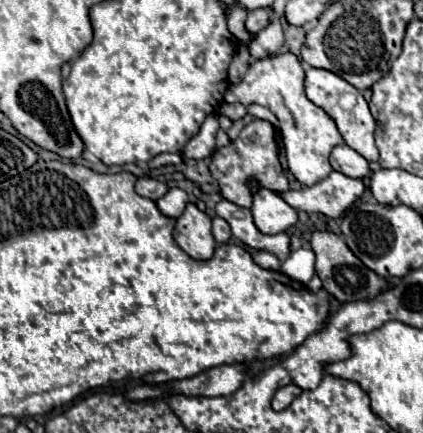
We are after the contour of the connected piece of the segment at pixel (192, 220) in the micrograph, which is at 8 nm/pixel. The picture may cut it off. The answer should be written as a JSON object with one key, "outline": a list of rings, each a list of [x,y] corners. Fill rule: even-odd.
{"outline":[[[195,203],[185,207],[185,213],[177,217],[173,229],[175,243],[193,259],[205,261],[213,257],[215,251],[215,237],[211,233],[211,219],[207,213],[199,211]]]}

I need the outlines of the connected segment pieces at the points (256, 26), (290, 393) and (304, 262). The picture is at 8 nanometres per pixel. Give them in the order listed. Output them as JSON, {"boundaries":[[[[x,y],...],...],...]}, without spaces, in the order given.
{"boundaries":[[[[269,7],[269,9],[251,9],[251,11],[247,13],[245,27],[247,27],[249,33],[257,35],[261,29],[265,29],[265,25],[269,25],[271,17],[273,17],[273,9],[271,9],[271,7]]],[[[285,385],[285,387],[281,387],[281,389],[275,393],[273,401],[271,401],[271,403],[273,403],[273,409],[275,409],[275,411],[287,409],[299,393],[301,393],[301,389],[299,389],[297,385]]],[[[311,249],[291,251],[289,257],[283,261],[281,271],[287,277],[293,277],[295,281],[301,281],[303,285],[307,285],[315,275],[315,253]]]]}

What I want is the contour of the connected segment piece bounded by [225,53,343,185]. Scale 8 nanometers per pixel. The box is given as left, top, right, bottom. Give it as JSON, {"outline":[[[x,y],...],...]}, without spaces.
{"outline":[[[293,53],[273,55],[267,59],[253,61],[241,83],[229,87],[229,91],[225,93],[225,101],[243,103],[243,105],[257,103],[271,109],[281,123],[283,147],[289,171],[295,175],[299,183],[315,185],[333,171],[333,167],[329,165],[329,153],[335,145],[343,143],[343,137],[337,131],[335,121],[321,107],[317,107],[313,101],[307,99],[303,89],[303,79],[305,71]]]}

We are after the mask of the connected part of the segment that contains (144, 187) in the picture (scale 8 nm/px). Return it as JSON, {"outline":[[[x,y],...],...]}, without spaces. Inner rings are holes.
{"outline":[[[141,177],[135,181],[135,189],[141,197],[147,197],[151,201],[157,201],[159,197],[163,197],[167,193],[167,185],[157,181],[157,179],[151,179],[151,177]]]}

